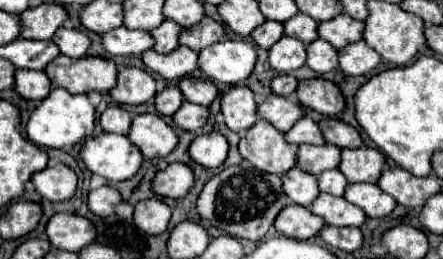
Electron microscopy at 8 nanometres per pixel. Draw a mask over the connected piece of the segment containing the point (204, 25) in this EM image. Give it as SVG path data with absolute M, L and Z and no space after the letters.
M203 17L197 25L185 29L181 33L181 45L187 45L197 53L213 43L223 41L223 39L225 39L225 27L211 17Z

